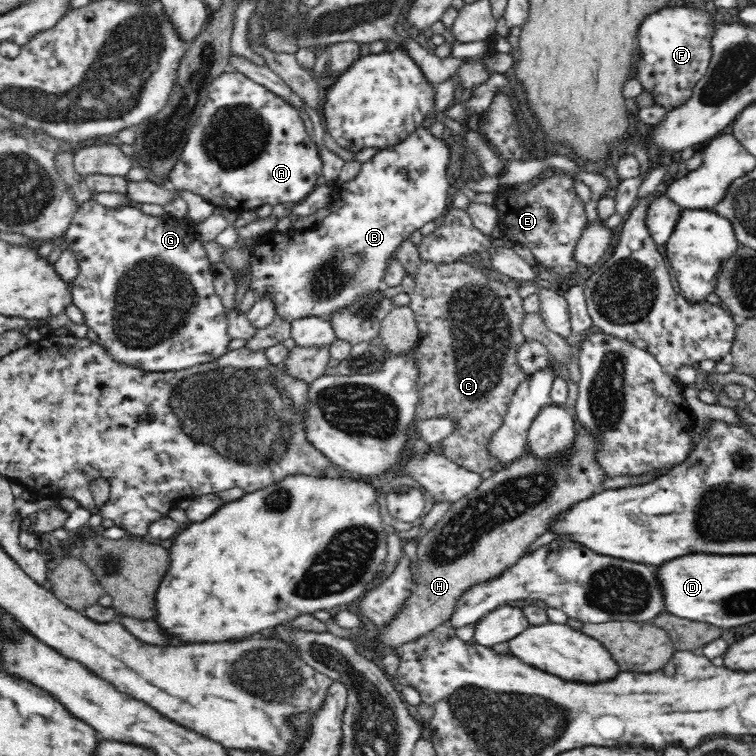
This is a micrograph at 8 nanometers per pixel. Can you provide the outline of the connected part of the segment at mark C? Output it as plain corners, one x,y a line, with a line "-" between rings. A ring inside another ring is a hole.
423,261
414,279
414,293
410,296
409,306
419,328
418,342
411,353
417,370
415,383
419,396
415,419
453,420
451,433
441,440
438,448
454,464
476,474
492,470
498,464
502,466
504,463
490,453
488,444
504,424
504,416
517,385
527,377
518,361
518,350
527,340
522,333
525,320
523,300
516,289
503,285
504,282
500,280
490,280
482,274
481,267
474,268
470,264
457,261
438,266

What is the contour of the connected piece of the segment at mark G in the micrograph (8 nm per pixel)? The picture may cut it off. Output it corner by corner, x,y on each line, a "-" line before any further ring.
94,198
79,205
61,241
79,268
70,288
71,302
84,314
90,335
114,362
144,372
183,371
228,352
228,312
214,293
213,264
195,237
195,224
184,218
146,215
139,206
106,208

